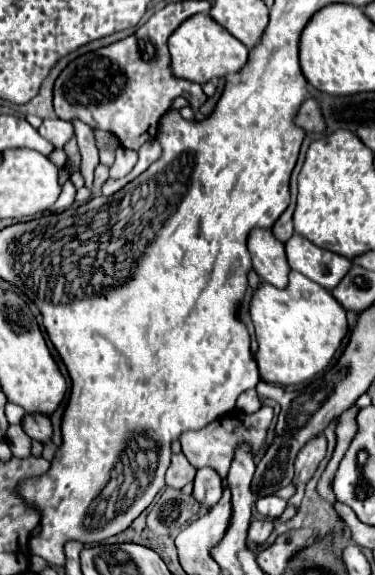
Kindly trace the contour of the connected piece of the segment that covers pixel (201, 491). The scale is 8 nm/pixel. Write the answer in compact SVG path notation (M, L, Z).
M201 468L197 470L195 476L195 486L193 486L193 498L203 506L203 508L211 508L219 502L223 492L223 480L219 478L219 474L211 468Z

